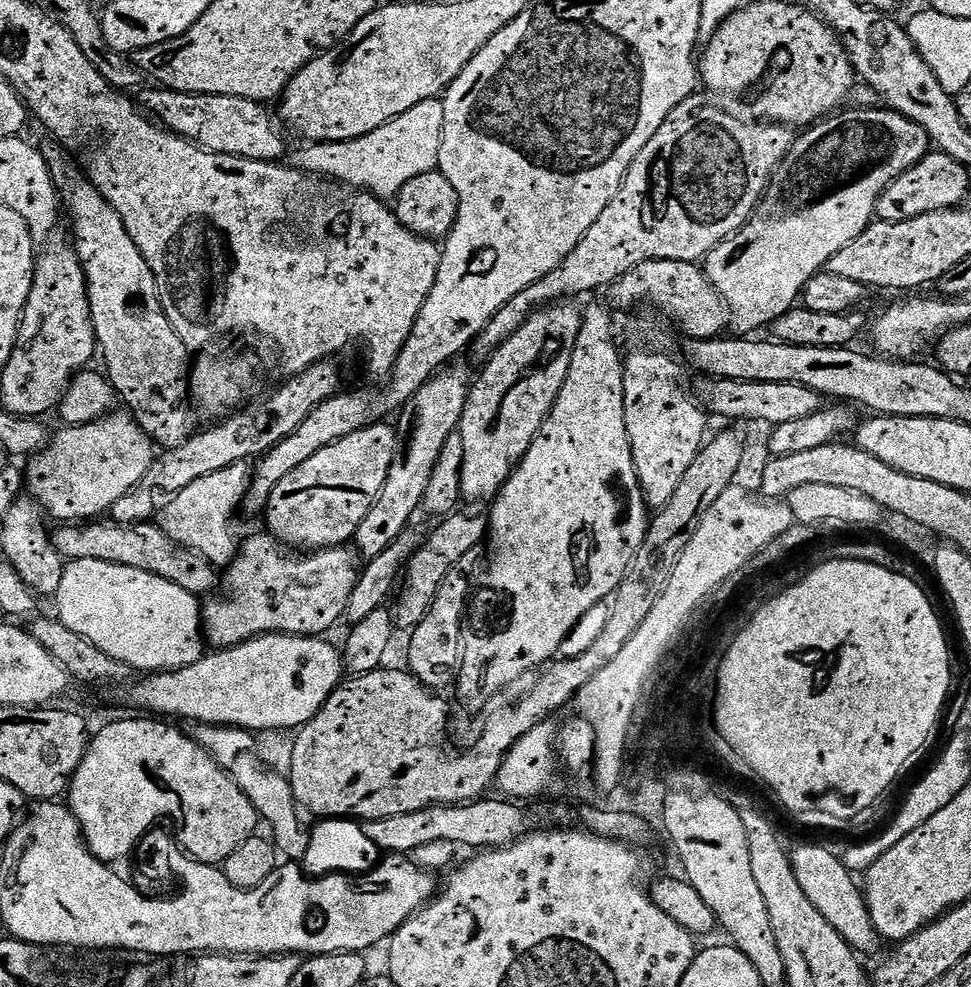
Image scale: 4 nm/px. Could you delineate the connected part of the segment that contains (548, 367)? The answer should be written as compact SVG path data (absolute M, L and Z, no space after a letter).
M557 302L541 306L528 317L506 343L501 344L491 356L487 357L484 369L473 379L462 410L458 434L462 438L462 466L460 467L460 495L468 502L491 501L499 492L522 457L528 453L542 422L550 414L566 374L570 370L570 358L578 338L581 309L575 308L572 302Z

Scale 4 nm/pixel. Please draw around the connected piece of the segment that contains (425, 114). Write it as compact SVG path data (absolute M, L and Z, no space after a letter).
M439 99L418 102L414 110L398 114L398 118L386 122L386 126L378 126L378 130L362 138L340 140L336 144L305 143L300 146L304 148L297 152L292 150L287 153L286 164L310 176L343 182L353 189L371 192L388 202L397 197L412 178L437 171L443 121L444 105Z

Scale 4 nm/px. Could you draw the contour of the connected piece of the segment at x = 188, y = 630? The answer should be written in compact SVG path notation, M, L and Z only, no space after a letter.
M93 560L65 563L62 586L58 586L54 603L55 615L61 623L110 658L130 665L137 673L173 672L198 662L205 655L201 601L194 594L182 590L182 586L174 586L174 582L166 582L166 578L158 578L146 570Z

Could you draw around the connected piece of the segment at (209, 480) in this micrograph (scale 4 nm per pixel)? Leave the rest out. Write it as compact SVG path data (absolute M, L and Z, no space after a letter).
M247 463L243 464L235 464L234 466L230 466L226 470L218 470L214 474L206 474L206 478L198 478L198 482L190 482L190 486L186 486L184 490L182 490L178 495L175 496L171 500L171 502L158 513L158 525L159 528L164 531L164 533L170 537L174 542L178 542L182 547L189 548L190 550L194 550L200 556L206 557L211 563L213 568L217 570L223 570L228 567L229 564L232 563L232 560L236 557L238 551L238 536L236 540L236 507L239 504L243 505L245 503L246 497L248 495L248 486L250 483L250 468Z

